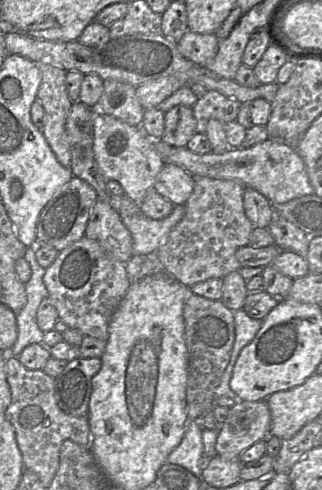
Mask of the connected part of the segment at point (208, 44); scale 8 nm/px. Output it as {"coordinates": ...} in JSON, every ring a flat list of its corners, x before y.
{"coordinates":[[187,31,177,40,177,47,186,59,197,64,204,64,216,56,218,42,215,34,199,34]]}

